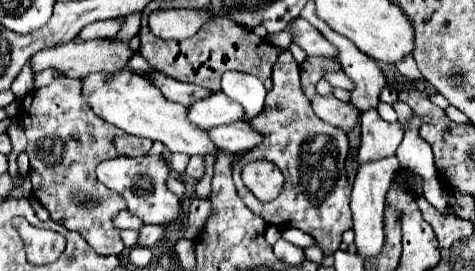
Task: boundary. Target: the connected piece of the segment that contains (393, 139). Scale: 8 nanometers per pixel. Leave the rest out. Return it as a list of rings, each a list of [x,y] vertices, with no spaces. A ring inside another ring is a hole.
[[[367,110],[361,116],[361,148],[359,164],[369,160],[381,160],[381,156],[393,156],[403,140],[403,128],[399,122],[385,122],[377,110]]]

